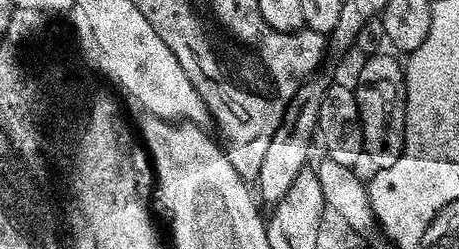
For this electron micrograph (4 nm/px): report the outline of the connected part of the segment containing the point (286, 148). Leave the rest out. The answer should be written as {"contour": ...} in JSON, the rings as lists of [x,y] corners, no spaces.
{"contour":[[[311,78],[307,80],[306,83],[303,84],[300,91],[298,91],[298,93],[296,94],[296,98],[292,98],[292,102],[290,103],[290,105],[288,106],[288,110],[284,114],[284,122],[280,122],[280,130],[276,130],[276,138],[272,138],[272,146],[268,146],[268,155],[266,158],[264,158],[264,166],[262,167],[262,173],[258,175],[258,179],[256,181],[256,188],[257,187],[259,188],[259,189],[257,188],[257,191],[260,193],[260,196],[261,196],[260,191],[262,191],[263,198],[266,199],[268,203],[270,203],[270,206],[277,206],[281,204],[283,198],[285,198],[285,196],[288,194],[288,190],[292,190],[292,186],[296,182],[296,178],[300,178],[303,172],[307,171],[309,164],[306,163],[309,162],[310,151],[312,151],[314,148],[314,138],[316,139],[316,137],[319,135],[318,123],[320,122],[320,108],[324,103],[324,96],[326,94],[326,90],[328,87],[327,81],[324,82],[318,79],[319,78]]]}

